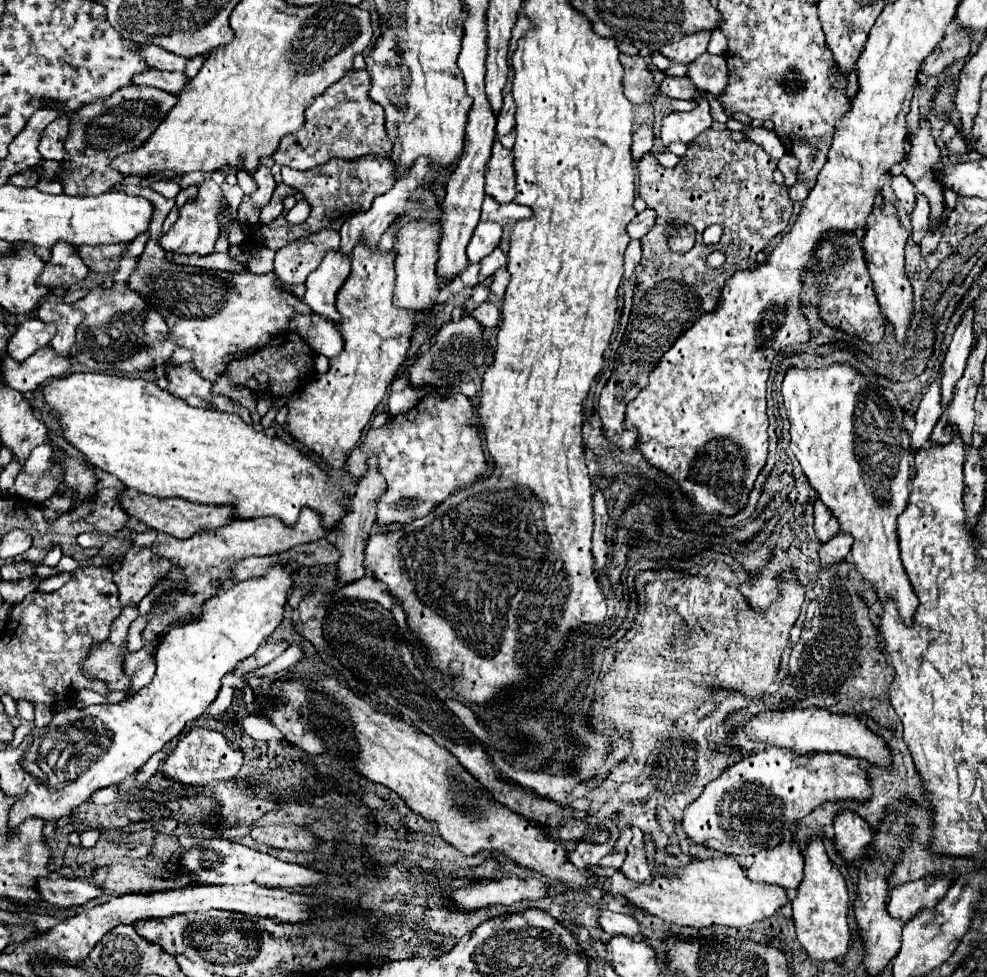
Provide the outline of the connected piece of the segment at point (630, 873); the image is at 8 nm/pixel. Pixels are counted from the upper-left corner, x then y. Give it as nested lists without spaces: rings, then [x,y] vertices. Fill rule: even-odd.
[[[628,847],[628,855],[626,855],[626,861],[620,869],[628,879],[636,881],[636,883],[648,883],[652,881],[652,871],[648,867],[648,859],[646,859],[646,853],[642,849],[636,849],[636,847]]]

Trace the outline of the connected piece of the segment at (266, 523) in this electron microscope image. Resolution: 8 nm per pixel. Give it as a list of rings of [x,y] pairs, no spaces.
[[[302,507],[296,525],[284,525],[276,517],[260,517],[260,519],[234,519],[232,523],[228,523],[224,527],[218,527],[218,529],[212,529],[212,531],[200,531],[200,533],[192,535],[190,539],[176,539],[172,535],[156,533],[152,529],[136,533],[136,537],[132,539],[136,545],[152,547],[156,551],[156,555],[172,559],[174,565],[182,565],[184,573],[186,573],[186,579],[182,583],[174,585],[174,587],[186,585],[186,595],[180,597],[176,601],[176,605],[166,611],[164,617],[150,615],[150,623],[142,633],[144,641],[150,641],[158,633],[166,631],[166,627],[176,617],[186,617],[184,623],[196,619],[200,615],[202,603],[206,599],[210,599],[212,595],[216,595],[216,591],[210,587],[210,581],[212,579],[220,579],[220,583],[228,581],[232,577],[232,567],[234,567],[236,561],[250,557],[250,555],[276,555],[276,553],[288,551],[296,545],[302,545],[302,543],[308,543],[308,541],[318,541],[322,537],[330,537],[330,531],[336,531],[336,529],[326,529],[324,519],[318,511],[314,511],[310,507]]]

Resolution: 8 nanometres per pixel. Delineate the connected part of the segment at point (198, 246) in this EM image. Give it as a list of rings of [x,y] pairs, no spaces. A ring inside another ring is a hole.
[[[206,179],[200,185],[200,193],[196,197],[196,203],[186,203],[180,209],[180,217],[174,223],[174,227],[162,235],[160,245],[166,251],[174,251],[174,253],[198,253],[198,255],[208,255],[214,249],[214,243],[220,235],[220,223],[218,223],[218,215],[222,213],[224,207],[224,193],[220,189],[220,185],[216,185],[212,179]]]

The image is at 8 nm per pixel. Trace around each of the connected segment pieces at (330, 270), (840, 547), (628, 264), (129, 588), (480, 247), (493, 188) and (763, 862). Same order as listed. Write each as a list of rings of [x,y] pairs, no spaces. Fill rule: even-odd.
[[[328,251],[324,261],[320,263],[320,267],[308,275],[306,279],[306,295],[304,295],[304,303],[310,305],[310,309],[318,315],[324,315],[328,319],[332,319],[334,323],[340,323],[340,313],[336,311],[336,293],[342,287],[342,283],[346,281],[346,277],[350,275],[350,255],[342,255],[342,251]]]
[[[838,531],[828,543],[822,545],[820,549],[820,561],[822,561],[822,567],[834,563],[834,561],[840,561],[844,557],[848,557],[850,553],[850,547],[852,547],[852,535],[844,535],[844,531]]]
[[[632,240],[628,244],[624,255],[624,277],[632,277],[642,255],[641,242]]]
[[[148,547],[128,551],[128,559],[124,559],[124,563],[120,563],[120,567],[114,571],[114,583],[120,589],[122,605],[140,603],[152,591],[152,583],[164,575],[164,571],[168,571],[168,563],[152,559],[152,551],[148,551]]]
[[[480,221],[468,243],[468,251],[466,251],[470,263],[482,261],[492,249],[496,249],[502,241],[502,233],[504,233],[504,227],[500,223]]]
[[[498,139],[494,141],[494,151],[488,161],[486,193],[492,195],[498,203],[508,203],[516,197],[514,159],[510,149],[504,149]]]
[[[780,843],[772,849],[762,849],[760,853],[756,853],[754,865],[746,873],[752,881],[774,883],[792,889],[802,881],[802,867],[802,853],[792,845]]]

